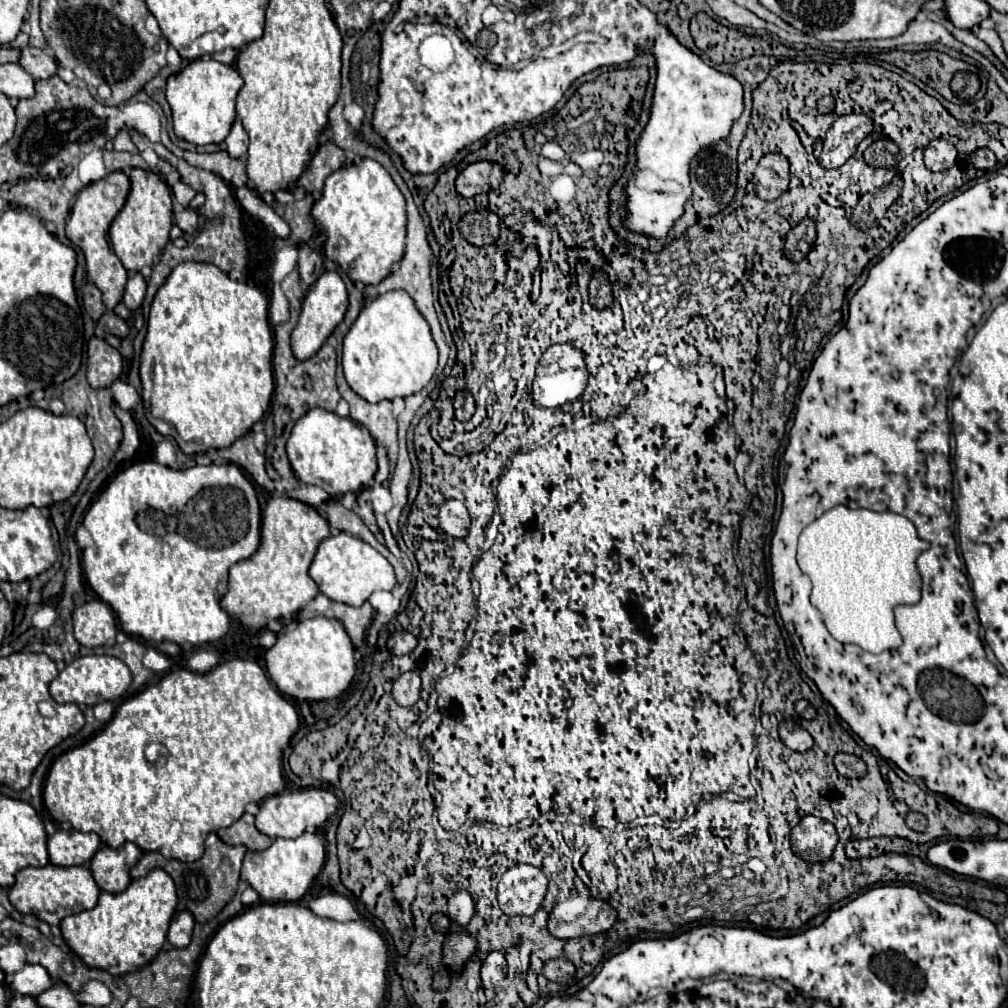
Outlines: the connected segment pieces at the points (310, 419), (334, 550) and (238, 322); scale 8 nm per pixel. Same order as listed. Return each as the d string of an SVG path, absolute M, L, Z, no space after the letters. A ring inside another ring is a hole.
M322 407L310 409L292 429L286 445L296 477L306 485L318 485L332 497L358 493L372 481L376 465L376 443L368 429L350 417L338 417Z
M348 533L330 535L320 541L310 565L310 577L326 597L354 607L360 607L374 591L392 591L396 587L394 567L388 563L388 559L366 541Z
M196 261L180 263L178 267L174 267L174 271L166 279L166 283L158 289L158 293L152 301L152 307L150 307L148 335L146 335L146 341L144 341L142 361L140 361L140 379L142 379L142 389L144 389L142 403L144 403L144 413L146 413L148 421L156 427L158 433L172 437L186 455L206 453L212 447L220 449L220 447L232 445L238 437L246 435L252 429L252 425L258 423L266 415L266 411L270 407L272 393L274 393L272 347L274 347L274 339L272 339L270 321L268 321L268 299L256 287L252 287L248 283L242 283L242 281L232 281L226 273L222 273L212 263L196 263Z

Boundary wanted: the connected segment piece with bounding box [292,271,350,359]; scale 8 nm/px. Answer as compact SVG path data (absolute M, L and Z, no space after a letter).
M326 271L320 275L320 279L310 287L304 303L302 313L298 319L296 329L292 331L292 351L296 351L296 359L308 359L308 355L316 355L316 351L324 345L324 341L330 337L334 327L344 319L344 313L348 311L348 289L344 279L338 271Z

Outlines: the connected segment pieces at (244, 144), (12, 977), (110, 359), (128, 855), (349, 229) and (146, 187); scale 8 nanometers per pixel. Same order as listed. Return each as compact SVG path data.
M236 121L232 125L232 131L230 131L230 135L226 137L224 143L226 143L226 151L228 151L230 157L238 159L238 157L246 155L246 151L248 151L248 133L244 131L240 121Z
M26 965L18 973L8 973L6 975L6 985L14 993L38 997L42 991L52 987L52 979L42 965Z
M92 337L88 343L88 383L94 389L110 387L122 375L122 355L104 339Z
M126 843L120 849L102 847L90 861L90 871L102 891L120 893L130 885L128 861L138 861L142 857L142 849L134 843Z
M360 159L358 165L352 163L334 171L324 183L322 199L314 205L312 217L318 231L326 235L324 255L356 283L380 283L404 255L406 199L376 159Z
M132 169L128 177L132 179L132 191L128 195L128 203L124 205L124 209L110 227L110 241L126 271L138 273L144 267L152 267L154 259L162 253L162 249L170 241L170 229L174 221L172 191L156 173L148 175L142 169Z

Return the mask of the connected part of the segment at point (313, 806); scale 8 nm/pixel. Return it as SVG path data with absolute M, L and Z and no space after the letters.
M309 787L300 788L294 791L285 790L282 793L266 797L260 805L260 813L256 815L256 829L268 835L270 839L296 839L304 833L308 825L322 825L328 817L333 816L338 809L339 801L334 793L330 791Z

